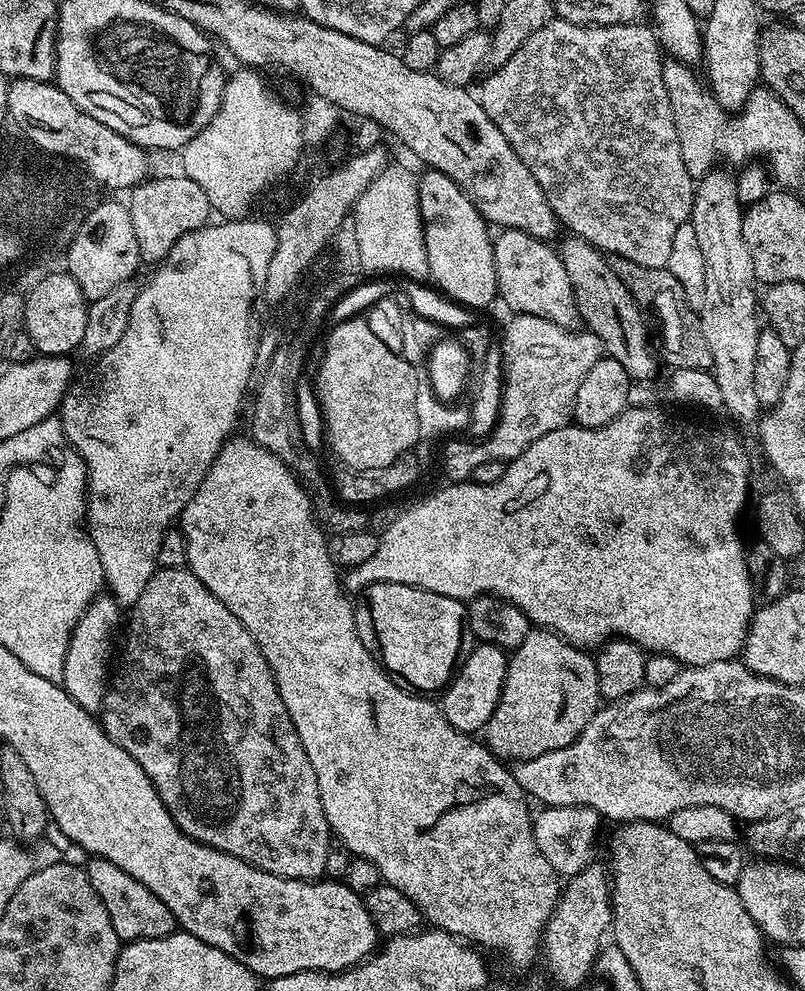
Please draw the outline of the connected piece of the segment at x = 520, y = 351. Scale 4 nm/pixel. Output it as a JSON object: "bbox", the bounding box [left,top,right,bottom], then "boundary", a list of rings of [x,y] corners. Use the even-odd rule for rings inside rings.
{"bbox":[444,314,602,482],"boundary":[[[516,314],[511,317],[513,320],[509,322],[508,325],[504,328],[504,338],[502,337],[502,345],[503,345],[503,365],[504,365],[504,386],[503,386],[503,396],[501,398],[501,404],[500,404],[500,414],[496,420],[496,424],[493,425],[491,432],[488,433],[488,435],[484,436],[483,438],[465,438],[466,440],[454,440],[458,438],[452,438],[449,440],[452,440],[449,442],[448,445],[444,448],[444,472],[449,477],[447,478],[449,481],[452,482],[464,482],[467,481],[470,476],[472,475],[473,471],[477,469],[479,465],[482,464],[482,462],[494,462],[495,460],[502,460],[505,462],[511,462],[516,459],[517,456],[521,456],[524,451],[527,450],[527,448],[533,444],[534,442],[538,442],[538,438],[542,438],[542,434],[550,434],[550,430],[558,430],[559,428],[566,428],[569,427],[573,423],[574,417],[572,414],[572,411],[574,410],[574,398],[578,398],[578,386],[582,386],[582,378],[586,378],[586,374],[590,370],[590,366],[594,366],[594,362],[598,362],[600,360],[600,357],[602,355],[602,345],[600,343],[600,339],[597,338],[593,332],[587,331],[587,330],[569,330],[567,328],[563,328],[562,326],[558,326],[554,322],[550,322],[546,318],[538,318],[537,316],[525,316],[523,314]]]}

